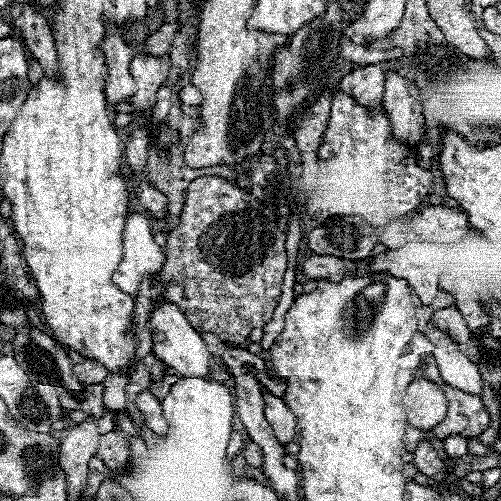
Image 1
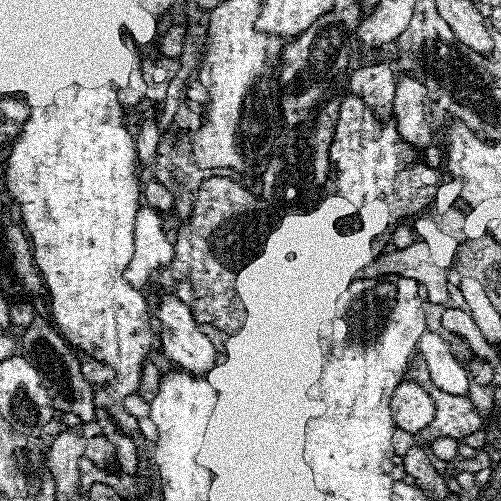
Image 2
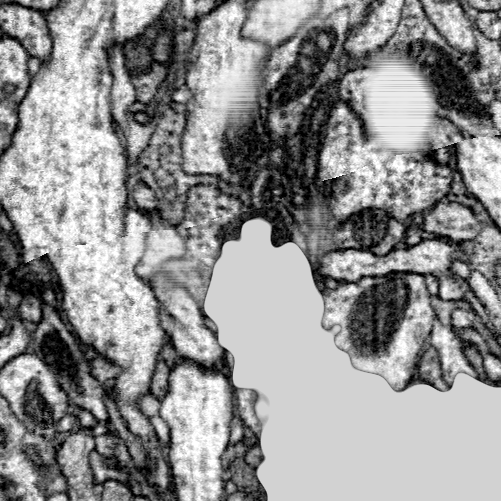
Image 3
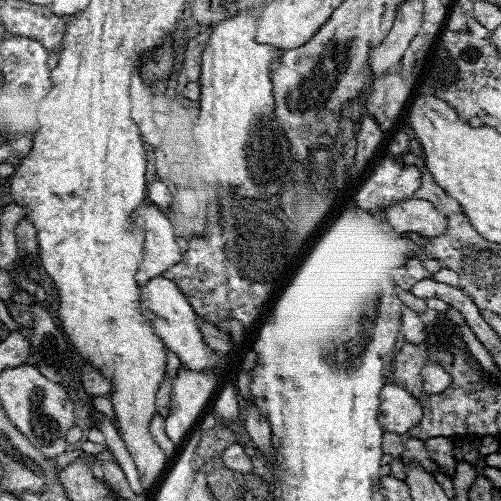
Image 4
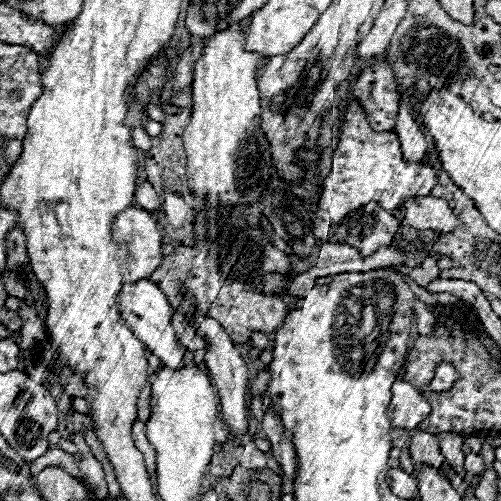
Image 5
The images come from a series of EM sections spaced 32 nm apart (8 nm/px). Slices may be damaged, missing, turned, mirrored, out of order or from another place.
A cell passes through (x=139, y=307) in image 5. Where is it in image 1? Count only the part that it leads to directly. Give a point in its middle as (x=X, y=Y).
(x=175, y=342)

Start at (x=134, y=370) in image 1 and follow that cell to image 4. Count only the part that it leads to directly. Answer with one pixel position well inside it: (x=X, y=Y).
(x=164, y=393)

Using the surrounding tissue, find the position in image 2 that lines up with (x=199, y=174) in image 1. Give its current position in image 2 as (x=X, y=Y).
(x=209, y=173)

